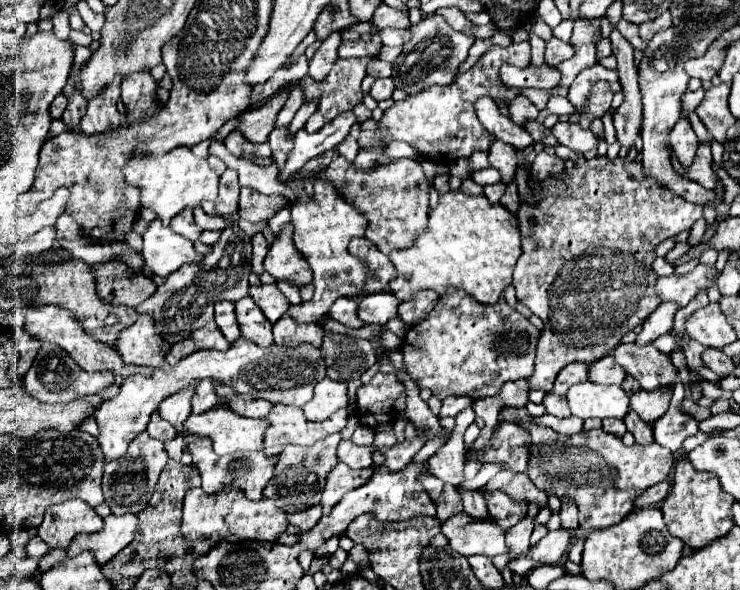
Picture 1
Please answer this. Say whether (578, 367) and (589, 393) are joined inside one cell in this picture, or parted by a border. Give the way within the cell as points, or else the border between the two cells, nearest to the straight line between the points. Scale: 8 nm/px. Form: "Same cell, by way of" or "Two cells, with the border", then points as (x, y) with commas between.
Two cells, with the border (566, 397), (567, 391), (570, 389), (570, 386), (573, 386), (575, 383), (580, 383), (583, 381), (586, 382), (586, 380), (589, 379)

